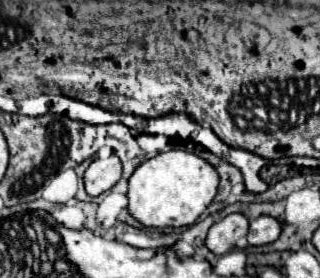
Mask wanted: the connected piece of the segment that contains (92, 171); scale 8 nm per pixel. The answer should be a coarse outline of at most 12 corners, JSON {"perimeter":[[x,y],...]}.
{"perimeter":[[95,159],[85,171],[91,197],[107,193],[121,179],[121,161]]}

